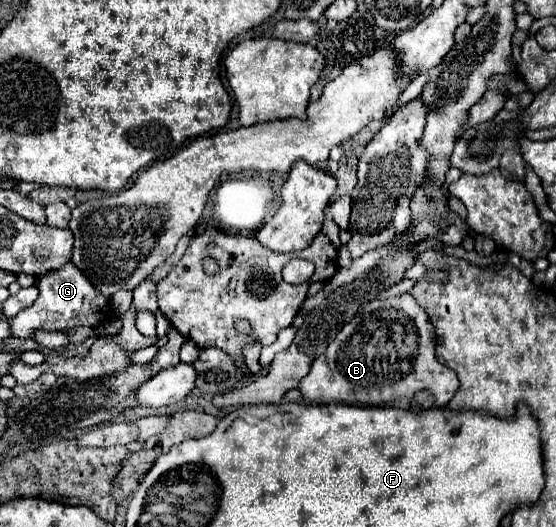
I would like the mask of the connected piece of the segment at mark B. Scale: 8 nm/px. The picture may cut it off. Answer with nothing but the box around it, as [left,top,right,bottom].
[297,293,459,409]

